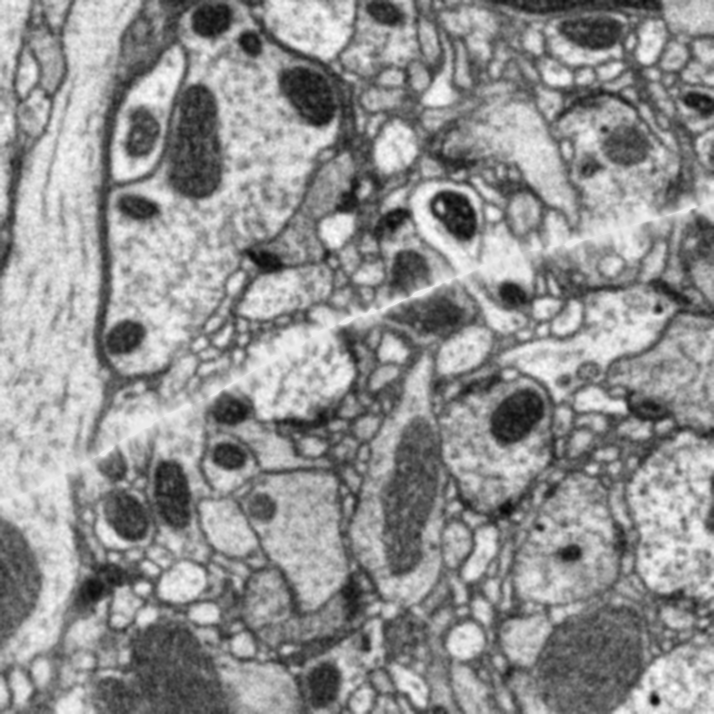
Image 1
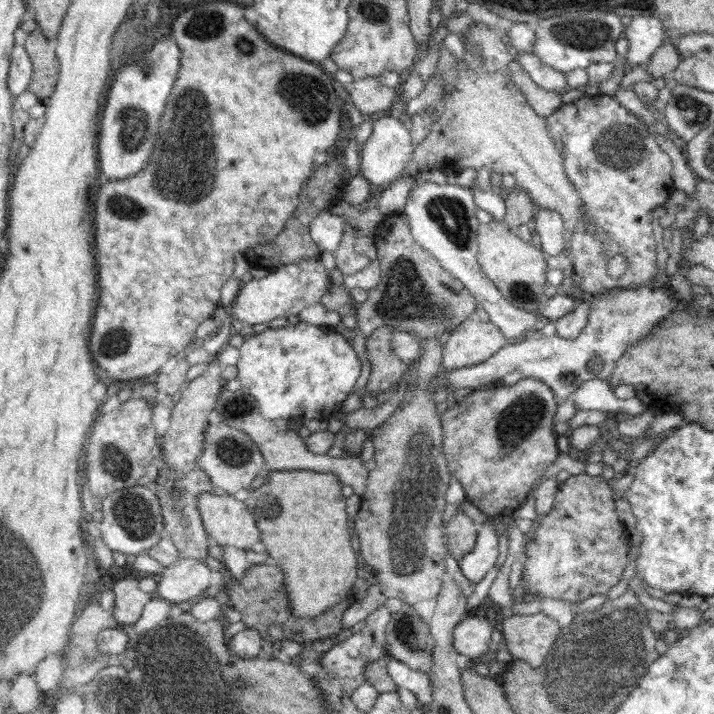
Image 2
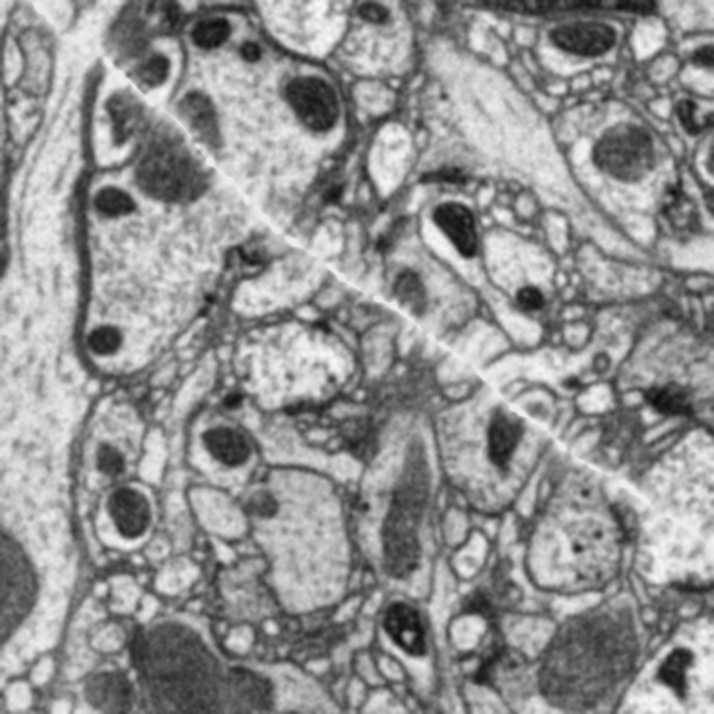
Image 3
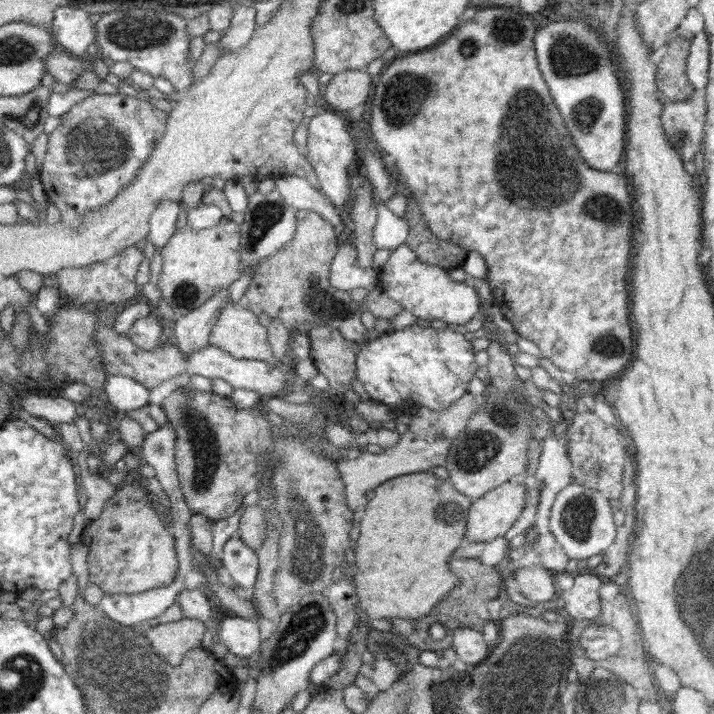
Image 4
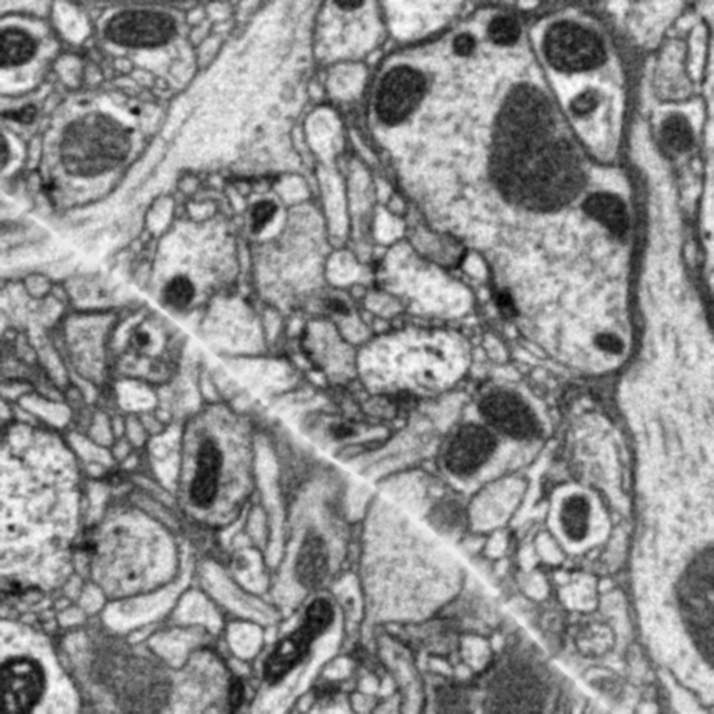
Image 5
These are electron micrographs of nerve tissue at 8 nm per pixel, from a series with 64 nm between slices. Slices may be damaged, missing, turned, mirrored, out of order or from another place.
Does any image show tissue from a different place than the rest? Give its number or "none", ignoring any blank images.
none

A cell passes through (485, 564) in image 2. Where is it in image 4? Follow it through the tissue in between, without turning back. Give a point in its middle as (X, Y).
(242, 562)

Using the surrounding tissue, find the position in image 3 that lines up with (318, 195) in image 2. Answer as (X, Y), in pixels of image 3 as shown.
(324, 200)

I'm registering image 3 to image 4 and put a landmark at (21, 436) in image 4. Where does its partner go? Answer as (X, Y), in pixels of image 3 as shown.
(698, 441)

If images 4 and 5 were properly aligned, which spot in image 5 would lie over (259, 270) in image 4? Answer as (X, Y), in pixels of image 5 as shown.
(255, 267)

